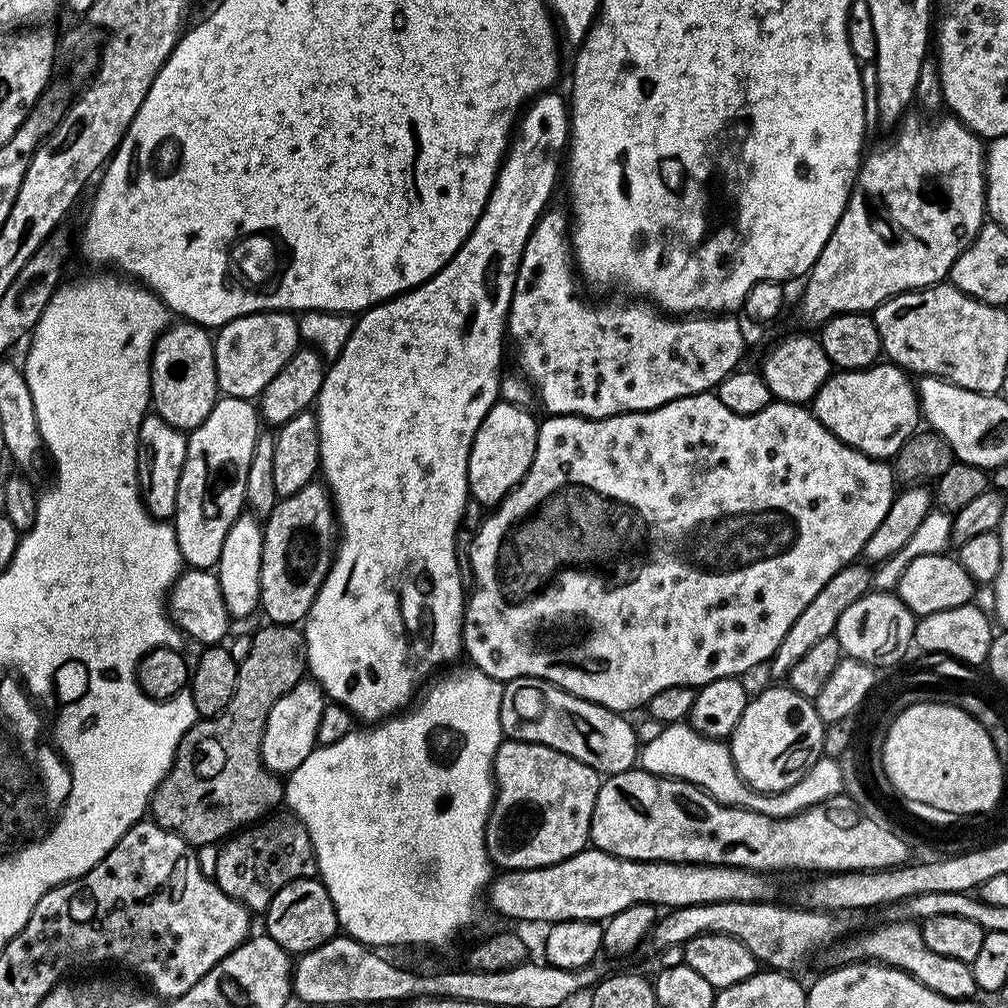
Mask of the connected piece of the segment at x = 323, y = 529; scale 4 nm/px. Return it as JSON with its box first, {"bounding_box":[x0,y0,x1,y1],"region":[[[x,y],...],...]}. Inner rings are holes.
{"bounding_box":[260,482,338,625],"region":[[[313,482],[302,486],[294,494],[277,499],[274,510],[263,521],[262,578],[260,579],[260,606],[264,620],[273,624],[299,625],[308,615],[310,606],[332,565],[334,545],[338,540],[338,521],[334,501],[325,485]]]}

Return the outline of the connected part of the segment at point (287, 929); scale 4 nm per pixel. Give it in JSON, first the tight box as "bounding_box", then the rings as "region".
{"bounding_box":[262,878,340,954],"region":[[[316,878],[295,880],[270,902],[267,912],[263,913],[262,920],[266,927],[266,935],[278,946],[282,946],[289,954],[303,954],[322,946],[327,940],[337,935],[340,923],[336,917],[336,907],[326,890],[326,886]]]}

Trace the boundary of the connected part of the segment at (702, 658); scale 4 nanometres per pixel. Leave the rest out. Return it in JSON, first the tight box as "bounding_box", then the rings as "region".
{"bounding_box":[463,394,894,714],"region":[[[701,394],[698,396],[683,396],[674,402],[655,408],[653,412],[623,412],[621,416],[611,416],[601,420],[588,420],[584,416],[553,416],[549,415],[548,420],[541,419],[538,424],[538,446],[534,450],[534,462],[522,478],[518,488],[505,498],[501,504],[487,513],[488,517],[480,524],[480,529],[476,532],[476,537],[472,540],[472,553],[468,560],[472,563],[472,580],[476,583],[476,589],[471,589],[464,606],[464,647],[463,651],[469,656],[471,663],[485,672],[490,678],[507,682],[517,680],[519,676],[533,676],[539,680],[548,680],[552,684],[557,684],[562,690],[574,694],[583,700],[589,700],[595,704],[601,704],[604,708],[609,708],[611,712],[621,714],[631,713],[631,708],[643,709],[658,690],[666,690],[670,686],[699,686],[709,684],[718,678],[737,678],[743,677],[743,672],[748,672],[751,668],[756,668],[759,664],[767,665],[771,661],[772,655],[778,650],[782,638],[786,638],[786,630],[794,626],[794,618],[814,602],[814,594],[830,582],[830,578],[839,568],[853,563],[863,553],[866,542],[874,530],[878,530],[878,525],[882,523],[882,518],[886,518],[887,511],[892,506],[892,499],[888,497],[888,480],[894,475],[894,468],[891,463],[875,460],[873,456],[862,454],[854,450],[849,444],[843,444],[833,432],[826,430],[822,422],[813,416],[807,407],[798,404],[786,404],[783,402],[773,402],[768,404],[758,414],[743,416],[734,414],[734,410],[726,410],[722,402],[715,394]]]}

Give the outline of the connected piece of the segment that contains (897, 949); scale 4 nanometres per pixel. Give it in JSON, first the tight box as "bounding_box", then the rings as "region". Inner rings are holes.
{"bounding_box":[847,920,978,1000],"region":[[[898,920],[892,923],[880,922],[873,932],[864,932],[856,936],[848,944],[847,959],[852,962],[875,962],[889,964],[891,968],[910,974],[922,986],[934,990],[951,1000],[971,1000],[978,989],[974,982],[971,964],[958,962],[958,958],[946,958],[942,954],[934,954],[920,933],[921,925],[909,920]]]}

